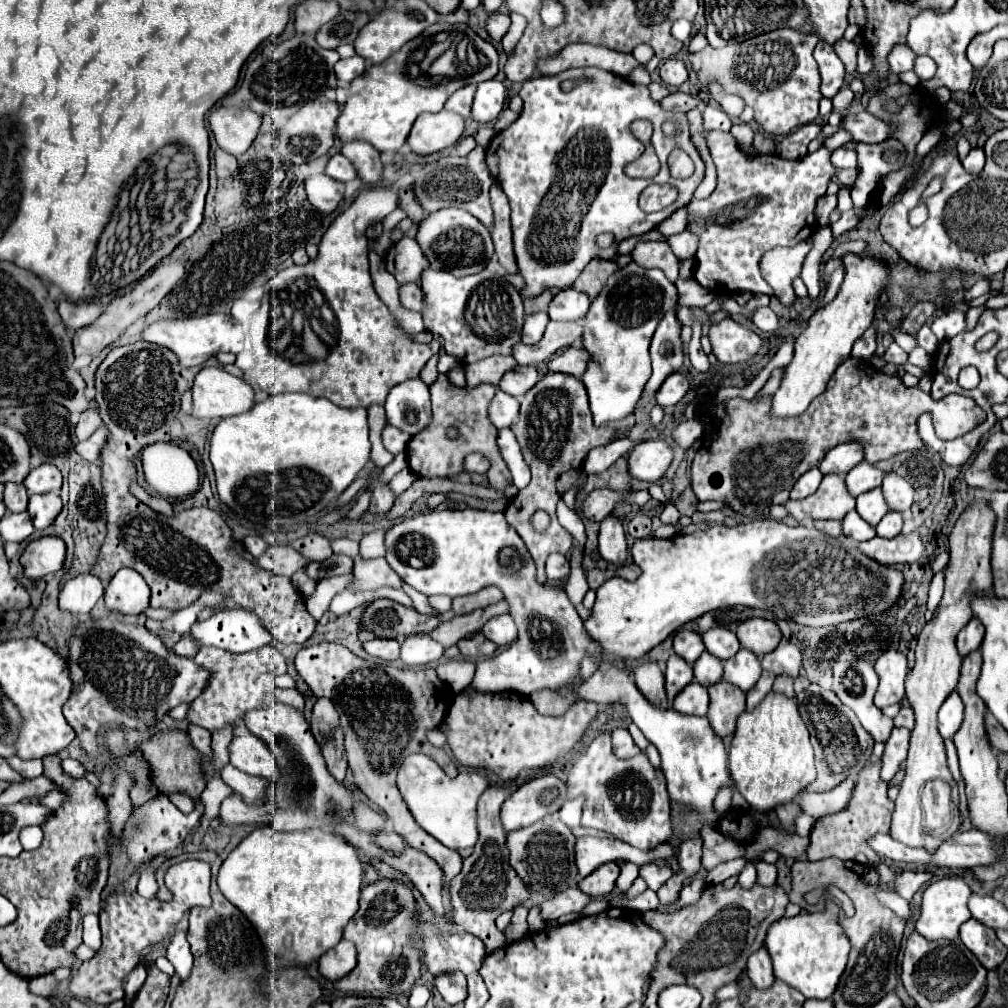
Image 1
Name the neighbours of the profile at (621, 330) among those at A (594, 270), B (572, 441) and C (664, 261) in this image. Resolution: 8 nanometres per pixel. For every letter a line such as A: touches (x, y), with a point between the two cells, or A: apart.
A: touches (604, 284)
B: touches (589, 405)
C: touches (656, 268)

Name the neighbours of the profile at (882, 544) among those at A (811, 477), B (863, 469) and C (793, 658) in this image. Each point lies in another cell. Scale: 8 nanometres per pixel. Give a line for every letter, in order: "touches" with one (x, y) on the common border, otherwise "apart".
A: apart
B: apart
C: apart

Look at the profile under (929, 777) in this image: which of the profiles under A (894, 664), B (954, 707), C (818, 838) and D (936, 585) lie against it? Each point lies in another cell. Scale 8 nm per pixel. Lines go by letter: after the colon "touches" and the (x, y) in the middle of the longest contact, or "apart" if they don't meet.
A: touches (904, 685)
B: touches (937, 715)
C: touches (891, 818)
D: touches (943, 591)

